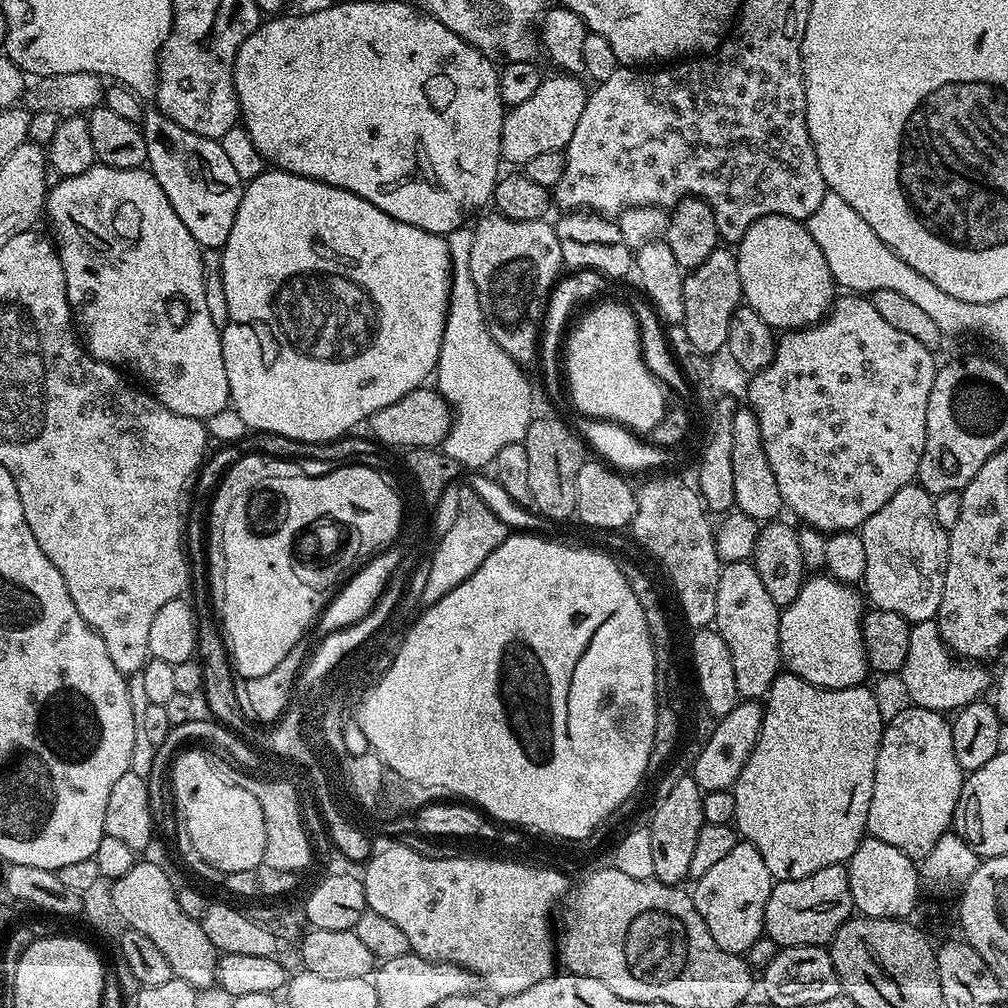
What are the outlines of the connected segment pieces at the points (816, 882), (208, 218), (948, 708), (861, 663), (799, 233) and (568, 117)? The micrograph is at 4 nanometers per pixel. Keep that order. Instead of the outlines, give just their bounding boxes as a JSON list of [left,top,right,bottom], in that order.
[[764,864,854,949],[142,111,244,249],[898,620,990,714],[780,574,870,688],[735,216,838,330],[500,75,589,166]]

